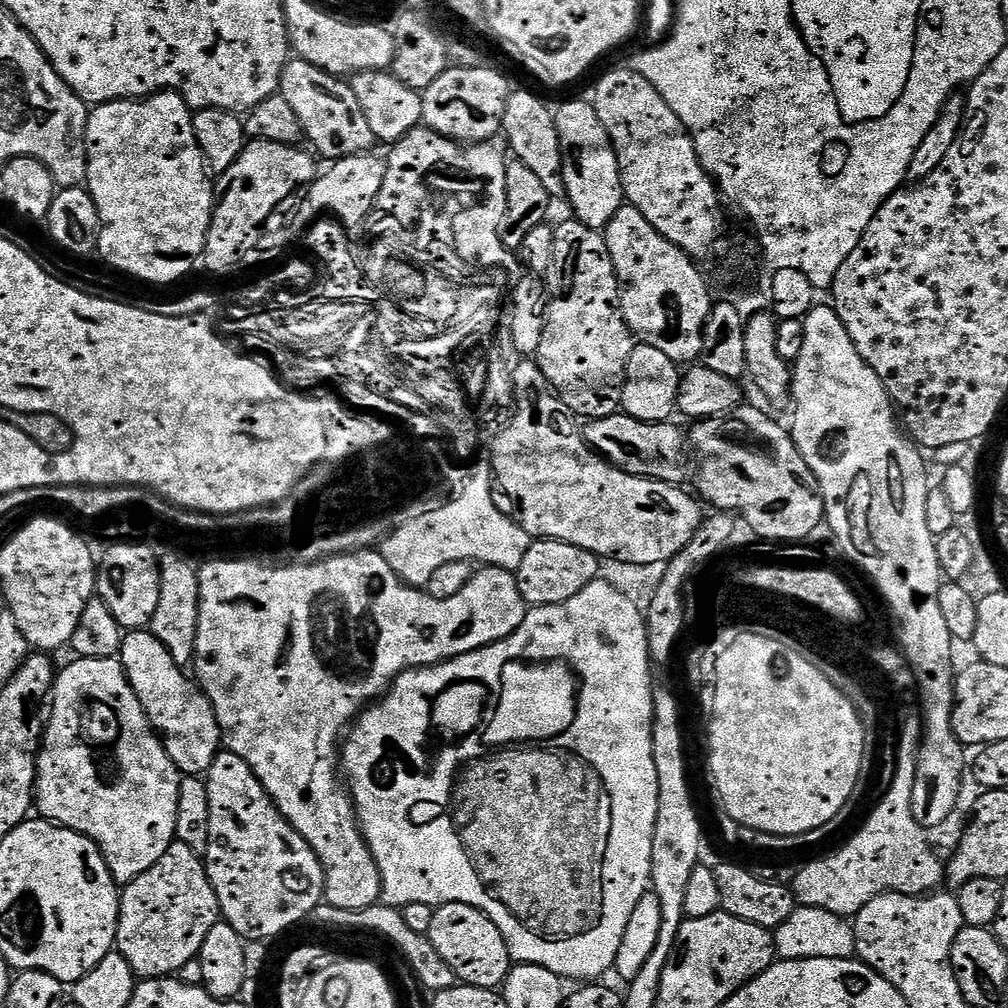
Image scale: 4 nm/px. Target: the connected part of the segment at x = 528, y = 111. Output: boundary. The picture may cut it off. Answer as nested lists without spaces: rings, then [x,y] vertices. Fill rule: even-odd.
[[[513,91],[506,104],[502,136],[508,139],[507,147],[512,147],[511,155],[522,161],[530,171],[546,186],[546,194],[554,198],[565,195],[564,155],[558,138],[558,126],[553,109],[547,108],[532,92]]]

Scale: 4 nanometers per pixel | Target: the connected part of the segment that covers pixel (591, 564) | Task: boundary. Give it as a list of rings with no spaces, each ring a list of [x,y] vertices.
[[[533,539],[530,550],[522,558],[522,566],[514,573],[518,582],[518,590],[525,604],[541,608],[542,606],[558,606],[558,602],[570,602],[574,594],[586,590],[590,582],[601,575],[601,557],[590,550],[582,550],[582,546],[570,546],[561,540]]]

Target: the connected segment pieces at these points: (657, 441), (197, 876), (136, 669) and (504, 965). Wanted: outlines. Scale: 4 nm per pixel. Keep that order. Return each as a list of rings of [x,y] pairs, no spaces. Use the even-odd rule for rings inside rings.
[[[617,414],[589,419],[583,425],[585,440],[599,456],[609,460],[615,468],[635,476],[645,476],[651,480],[661,480],[667,484],[683,485],[684,456],[686,460],[686,436],[675,428],[675,423],[651,424],[633,416]]]
[[[173,842],[138,878],[123,885],[120,892],[120,921],[116,927],[115,951],[130,962],[130,966],[136,971],[140,978],[168,978],[185,966],[186,962],[199,957],[202,950],[202,942],[206,942],[206,934],[216,924],[221,923],[220,903],[214,894],[214,886],[208,877],[208,871],[204,868],[204,861],[190,846]]]
[[[129,631],[121,642],[118,659],[124,666],[124,673],[128,676],[134,694],[138,694],[142,702],[148,721],[164,741],[164,749],[168,751],[168,757],[174,761],[184,776],[203,777],[214,762],[217,752],[222,748],[218,718],[214,714],[212,704],[191,679],[188,681],[184,677],[185,669],[176,664],[174,658],[170,658],[170,650],[166,650],[166,646],[162,646],[162,642],[158,642],[158,638],[152,635],[151,631]]]
[[[441,904],[436,908],[434,922],[430,922],[428,941],[442,954],[446,966],[454,970],[457,981],[470,988],[499,989],[514,961],[508,953],[506,938],[502,938],[502,930],[490,922],[490,918],[482,910],[465,904]]]

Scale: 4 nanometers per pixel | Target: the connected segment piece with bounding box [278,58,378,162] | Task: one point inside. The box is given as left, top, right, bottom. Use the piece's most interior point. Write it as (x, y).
(332, 121)

